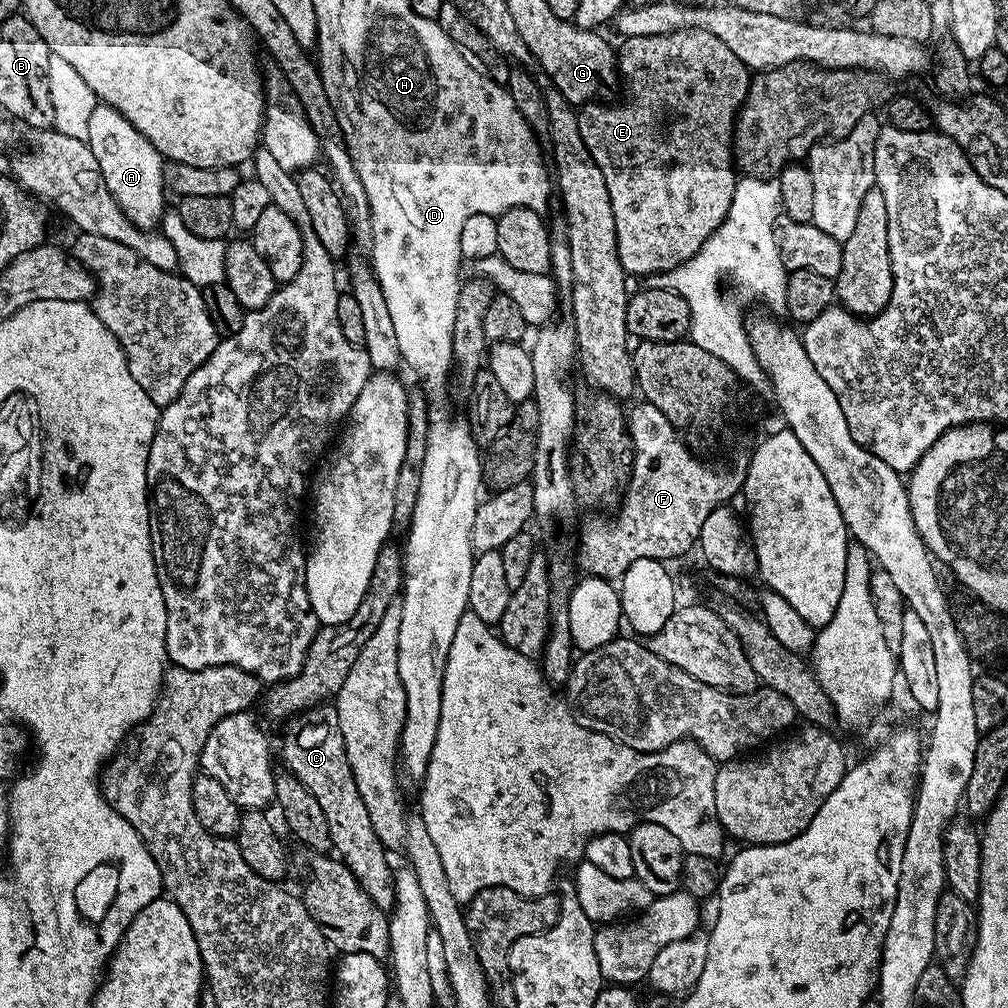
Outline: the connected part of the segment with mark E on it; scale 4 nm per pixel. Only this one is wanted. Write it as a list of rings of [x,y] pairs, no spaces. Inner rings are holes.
[[[680,29],[666,36],[630,37],[625,39],[622,44],[624,45],[619,45],[618,48],[618,72],[623,79],[624,76],[628,79],[626,100],[622,105],[616,104],[610,108],[603,108],[603,103],[600,102],[585,104],[577,111],[576,117],[578,118],[578,130],[582,134],[582,142],[586,143],[587,150],[590,151],[591,157],[598,164],[598,168],[606,180],[610,204],[612,204],[612,212],[614,212],[614,226],[617,228],[618,258],[621,259],[624,271],[629,277],[645,278],[656,272],[666,272],[686,263],[726,218],[738,179],[738,169],[734,163],[736,117],[740,107],[744,105],[748,88],[752,85],[752,76],[750,69],[726,46],[726,43],[722,42],[721,38],[716,38],[714,34],[708,33],[706,29]],[[660,112],[672,112],[672,125],[669,126],[665,136],[655,136]]]

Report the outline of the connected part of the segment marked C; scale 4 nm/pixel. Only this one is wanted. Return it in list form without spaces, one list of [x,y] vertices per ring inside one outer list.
[[[325,702],[307,708],[292,716],[286,727],[284,745],[280,748],[284,755],[283,767],[293,772],[298,782],[302,782],[302,786],[306,786],[310,794],[318,798],[318,806],[322,806],[322,814],[326,814],[326,822],[330,826],[332,847],[338,859],[346,865],[350,874],[354,874],[362,890],[366,890],[368,897],[379,908],[391,909],[394,882],[388,865],[388,852],[370,822],[370,814],[366,814],[366,802],[362,802],[362,794],[358,794],[358,786],[346,758],[346,746],[342,742],[342,726],[338,726],[335,703]]]

